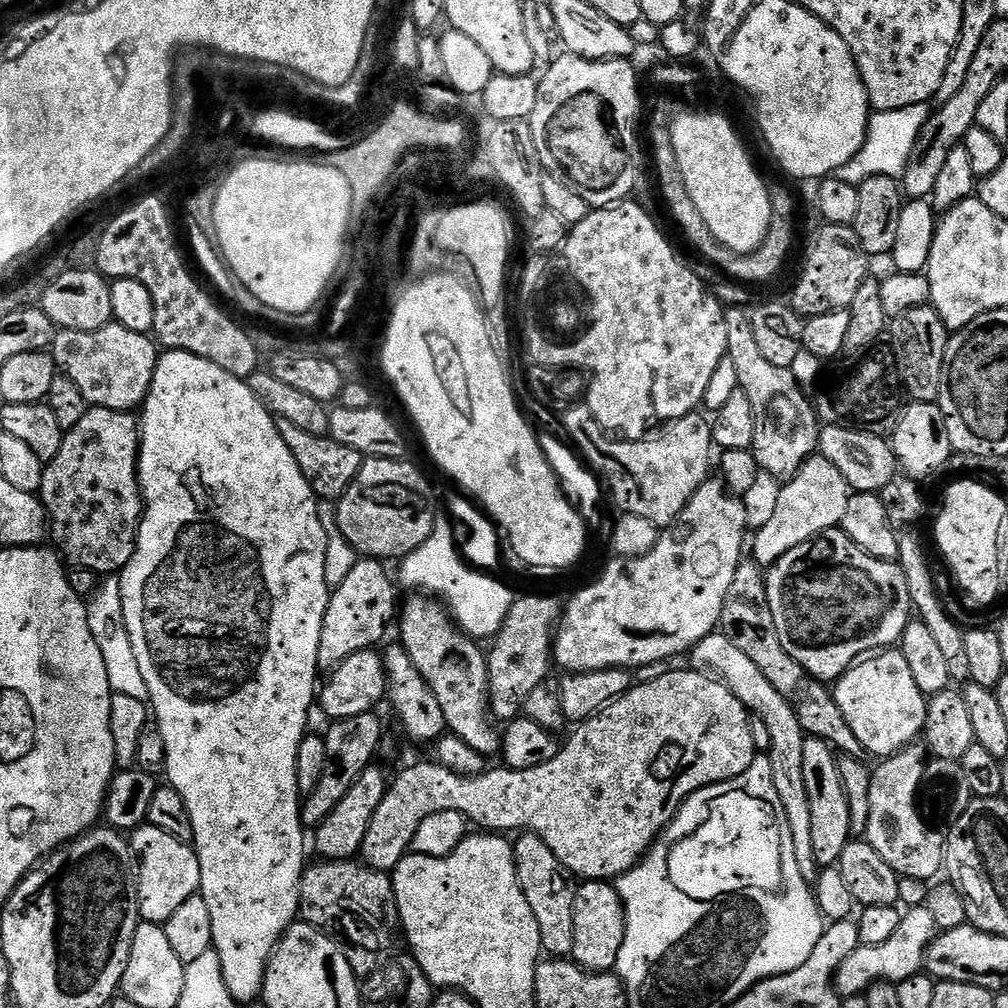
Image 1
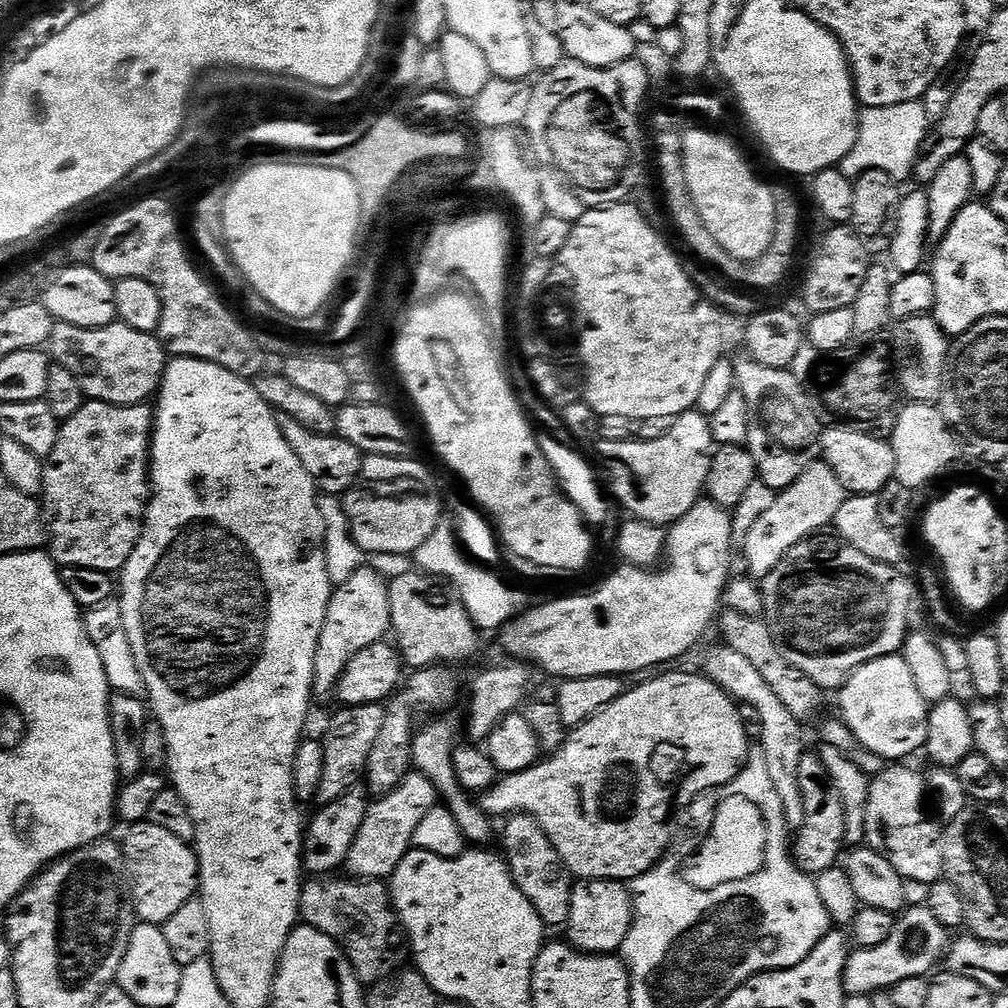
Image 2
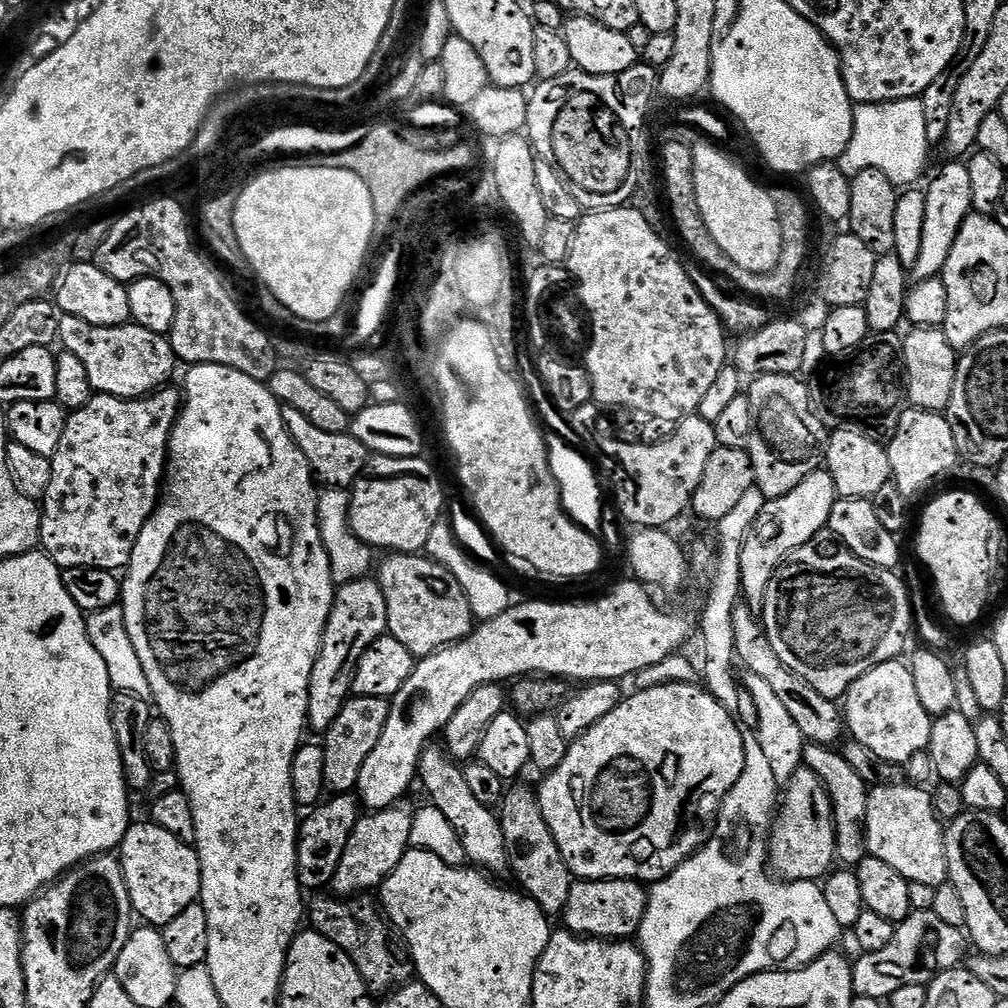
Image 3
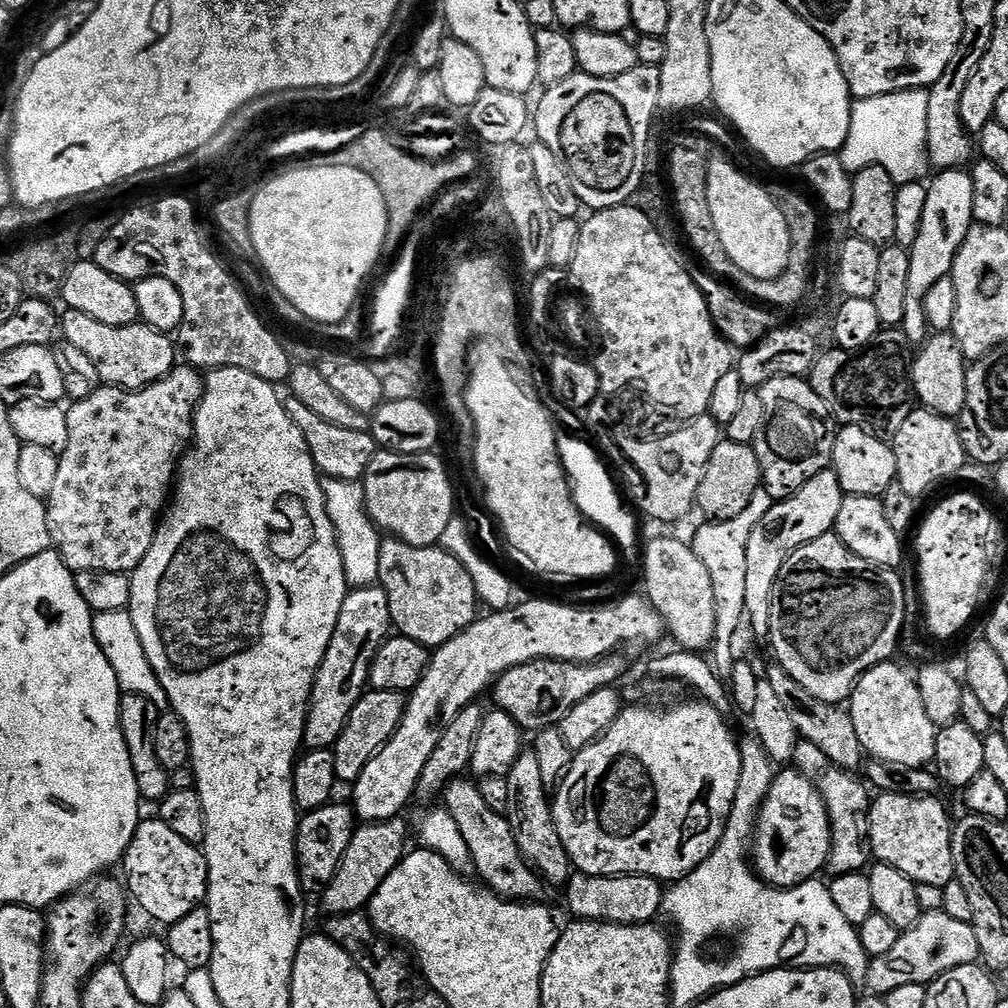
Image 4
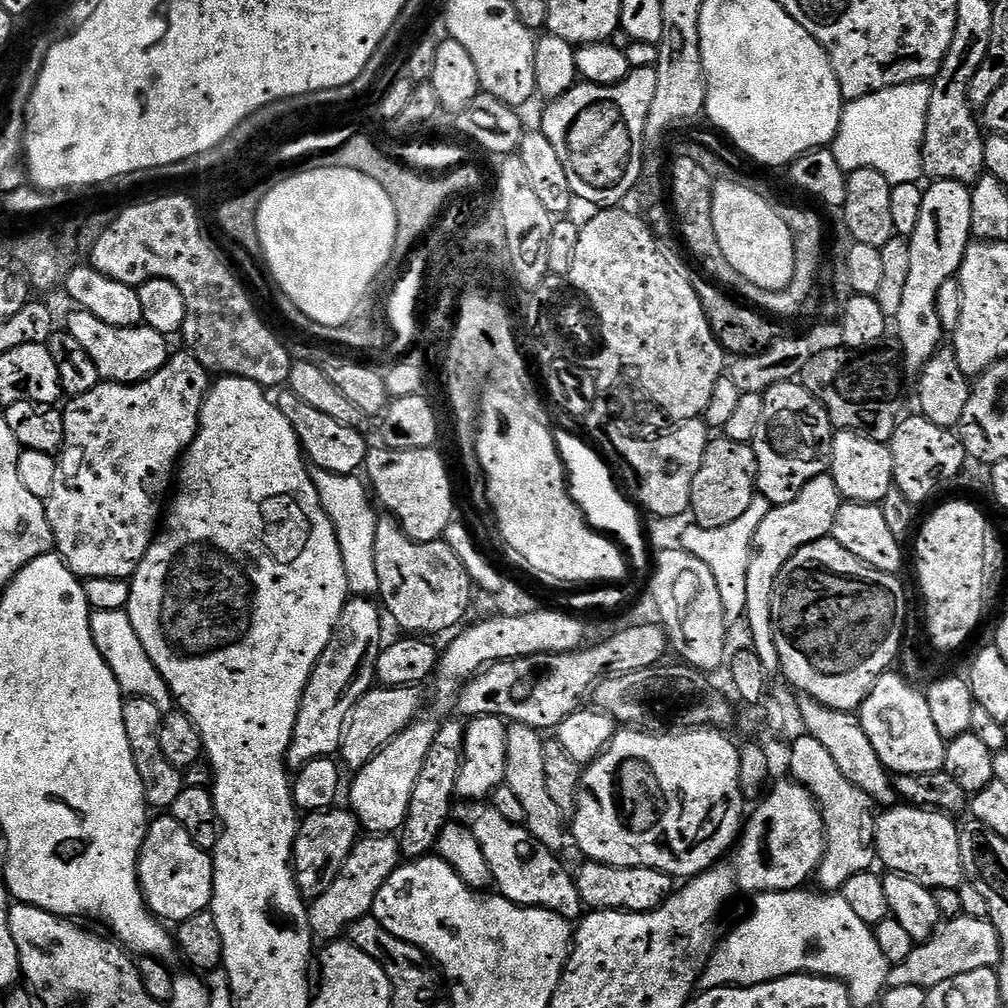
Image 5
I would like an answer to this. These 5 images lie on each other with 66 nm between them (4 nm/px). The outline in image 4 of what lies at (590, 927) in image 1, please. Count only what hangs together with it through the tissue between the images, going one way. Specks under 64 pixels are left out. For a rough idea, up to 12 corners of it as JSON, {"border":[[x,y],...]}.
{"border":[[587,876],[566,885],[577,921],[646,924],[665,889],[649,876]]}

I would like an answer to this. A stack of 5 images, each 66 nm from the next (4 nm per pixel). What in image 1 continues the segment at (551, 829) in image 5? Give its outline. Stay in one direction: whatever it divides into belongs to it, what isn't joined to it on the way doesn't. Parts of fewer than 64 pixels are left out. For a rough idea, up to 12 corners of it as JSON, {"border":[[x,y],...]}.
{"border":[[533,832],[512,853],[541,949],[571,957],[574,884]]}

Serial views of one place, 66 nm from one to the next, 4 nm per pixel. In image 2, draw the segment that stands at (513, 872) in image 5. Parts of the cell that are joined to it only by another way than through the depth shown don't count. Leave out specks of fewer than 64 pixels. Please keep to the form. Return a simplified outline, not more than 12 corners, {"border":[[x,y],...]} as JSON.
{"border":[[444,718],[412,737],[413,769],[454,814],[465,841],[492,836],[487,812],[454,774],[456,732]]}

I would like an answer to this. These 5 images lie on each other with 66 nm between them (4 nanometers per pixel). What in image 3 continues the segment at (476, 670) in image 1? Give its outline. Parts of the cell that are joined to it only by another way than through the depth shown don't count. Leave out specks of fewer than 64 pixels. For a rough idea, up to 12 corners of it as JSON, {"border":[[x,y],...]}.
{"border":[[427,554],[385,555],[387,635],[423,658],[472,633],[468,596]]}

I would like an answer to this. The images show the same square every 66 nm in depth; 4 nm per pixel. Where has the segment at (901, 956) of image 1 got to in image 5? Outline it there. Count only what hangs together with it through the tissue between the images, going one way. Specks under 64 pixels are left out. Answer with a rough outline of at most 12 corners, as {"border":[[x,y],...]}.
{"border":[[989,919],[944,920],[888,970],[887,987],[925,990],[996,968]]}

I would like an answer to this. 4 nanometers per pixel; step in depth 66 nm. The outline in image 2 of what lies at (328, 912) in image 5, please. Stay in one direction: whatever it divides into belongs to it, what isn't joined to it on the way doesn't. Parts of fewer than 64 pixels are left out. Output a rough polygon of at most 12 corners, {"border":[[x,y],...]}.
{"border":[[415,770],[368,805],[344,863],[387,881],[437,804]]}

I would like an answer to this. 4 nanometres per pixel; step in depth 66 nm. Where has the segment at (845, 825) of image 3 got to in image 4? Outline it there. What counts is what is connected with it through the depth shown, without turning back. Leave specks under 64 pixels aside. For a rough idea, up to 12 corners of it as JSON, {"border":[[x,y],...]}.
{"border":[[809,740],[795,767],[828,811],[833,873],[870,864],[870,788]]}

